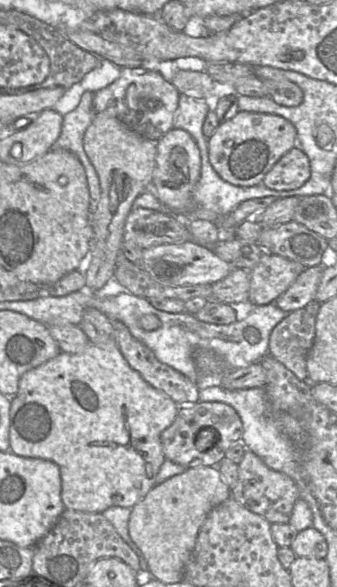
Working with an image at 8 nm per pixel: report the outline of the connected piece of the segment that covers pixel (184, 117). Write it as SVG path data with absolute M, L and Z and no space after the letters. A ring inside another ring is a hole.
M185 94L179 97L179 104L175 111L174 128L187 131L196 141L200 154L207 157L209 168L213 168L208 156L208 139L203 134L203 124L213 108L211 101L196 99Z

